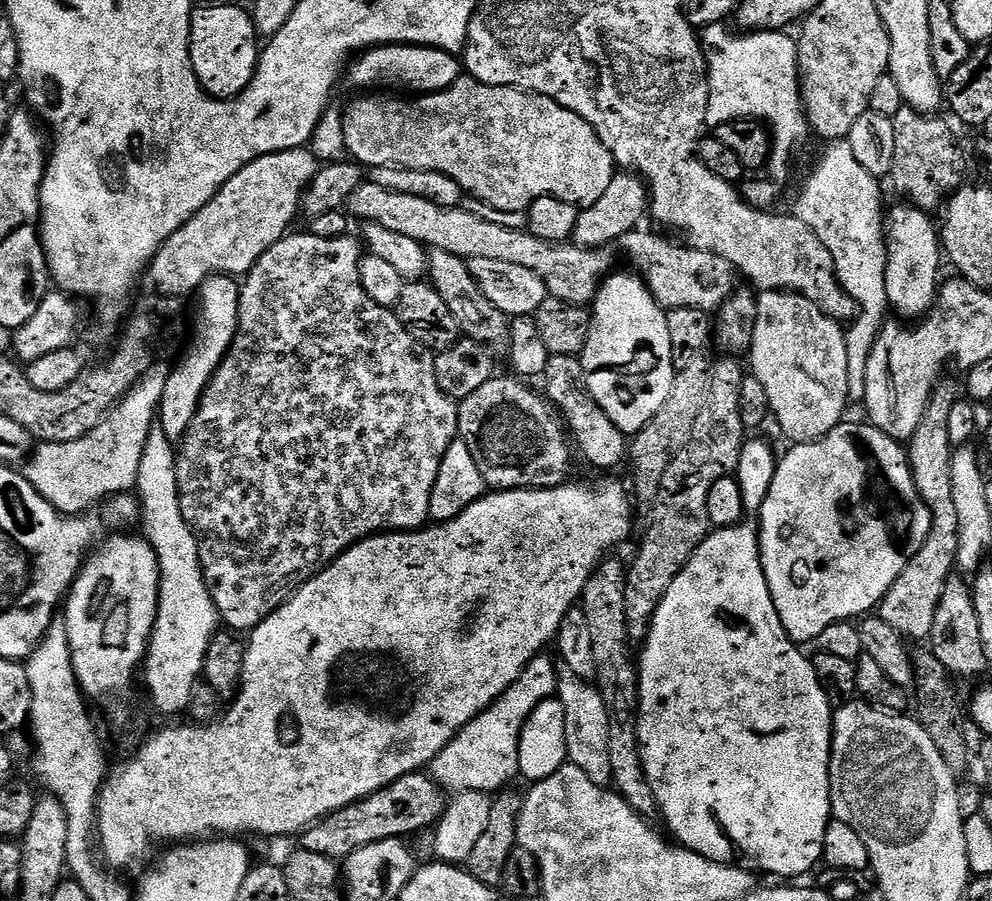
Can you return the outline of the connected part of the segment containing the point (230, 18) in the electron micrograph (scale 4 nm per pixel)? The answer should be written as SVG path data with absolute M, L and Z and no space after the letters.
M208 4L205 8L193 7L192 29L190 30L190 58L194 66L194 74L204 91L215 96L218 100L230 100L239 92L246 92L248 84L256 73L258 59L258 33L256 23L252 21L252 13L246 7L239 8L236 4Z

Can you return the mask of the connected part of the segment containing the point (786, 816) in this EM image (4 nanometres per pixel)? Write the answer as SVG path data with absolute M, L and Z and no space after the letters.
M741 522L730 528L709 531L708 537L700 543L690 562L678 574L678 578L670 582L670 590L666 590L654 614L648 639L642 644L644 653L639 653L638 656L640 707L636 725L640 735L640 753L646 778L654 790L659 815L664 815L669 830L676 835L677 845L689 848L690 851L719 864L739 866L757 873L773 872L776 876L804 876L816 863L821 863L828 821L833 819L830 754L834 705L824 687L820 685L811 659L800 653L803 651L796 641L786 634L778 618L778 610L774 610L774 598L770 594L770 586L766 582L766 574L760 561L760 533L755 523L748 523Z

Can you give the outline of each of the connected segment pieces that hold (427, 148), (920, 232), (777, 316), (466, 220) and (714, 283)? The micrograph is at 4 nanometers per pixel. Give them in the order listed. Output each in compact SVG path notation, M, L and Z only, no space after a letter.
M464 74L446 90L420 94L415 98L395 100L392 97L395 95L392 94L364 94L361 96L364 97L361 100L354 101L349 106L348 112L345 111L343 113L344 137L348 147L347 155L355 163L367 166L369 169L395 168L399 166L401 168L417 168L418 170L441 172L450 178L454 178L454 182L458 182L460 189L469 197L473 196L474 199L481 200L484 204L489 204L494 210L493 213L496 214L502 212L527 213L528 207L535 200L546 198L547 196L562 198L562 202L570 202L583 210L594 202L598 202L598 198L602 198L602 194L606 194L606 186L610 186L610 182L618 174L616 159L613 158L612 151L602 142L602 138L594 130L594 126L590 126L590 122L586 122L586 118L574 114L574 110L566 110L566 106L554 102L554 98L546 98L537 92L523 92L520 88L507 88L506 86L490 86L489 84L478 82L473 76Z
M900 202L896 209L886 216L886 239L888 262L886 264L886 292L889 305L901 312L904 318L923 318L928 315L942 283L942 245L933 217L921 208L913 208L907 202Z
M764 290L758 296L758 318L754 330L754 338L750 349L752 356L751 375L762 382L766 395L770 397L774 424L780 427L782 435L788 442L809 444L820 440L830 430L840 428L840 419L844 411L850 407L848 387L850 374L848 373L848 358L846 356L845 329L831 316L827 316L817 304L810 302L810 298L800 296L796 292L787 290Z
M371 182L360 184L358 190L350 194L346 208L360 222L386 226L386 230L398 230L398 234L406 234L406 238L414 238L429 249L446 250L446 254L460 256L463 260L498 258L498 262L526 266L526 270L534 270L534 274L546 282L548 295L554 300L591 305L601 284L613 271L611 247L581 248L575 242L551 244L525 229L507 228L499 219L487 220L476 212L467 212L467 207L438 206L421 196L398 194L386 186Z
M637 230L618 241L618 248L628 252L637 273L661 308L693 308L715 313L737 291L738 273L734 265L713 252L698 250L683 243L671 244L664 236Z

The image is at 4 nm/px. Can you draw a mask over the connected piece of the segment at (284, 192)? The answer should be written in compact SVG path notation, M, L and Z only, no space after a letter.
M307 147L291 148L285 152L275 152L269 156L258 158L250 162L186 226L182 226L174 233L169 240L158 250L158 254L152 259L146 273L146 280L149 280L164 298L183 297L184 293L195 293L204 287L204 284L212 276L230 276L233 278L243 277L284 236L289 235L292 223L296 216L301 215L300 200L308 189L308 184L315 178L318 171L318 161L315 154Z

